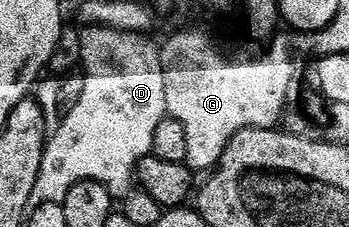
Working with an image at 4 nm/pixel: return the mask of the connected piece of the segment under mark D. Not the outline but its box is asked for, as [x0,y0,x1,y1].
[29,26,167,209]

